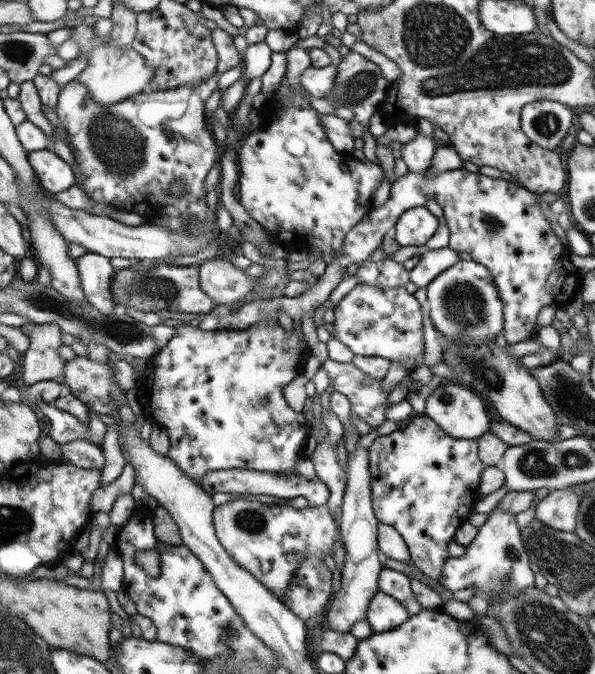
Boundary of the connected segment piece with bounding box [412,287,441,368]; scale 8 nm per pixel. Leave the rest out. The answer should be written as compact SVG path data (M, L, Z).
M418 287L418 289L412 294L419 304L419 312L421 313L421 331L423 331L424 341L424 355L423 364L430 366L440 362L441 359L441 346L438 342L437 335L439 332L434 328L430 316L429 306L427 306L426 287Z

